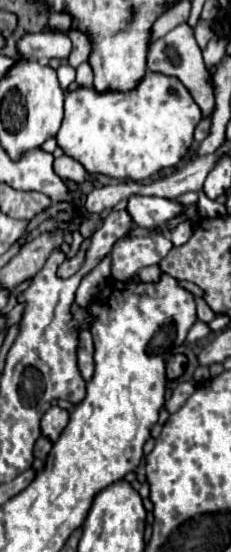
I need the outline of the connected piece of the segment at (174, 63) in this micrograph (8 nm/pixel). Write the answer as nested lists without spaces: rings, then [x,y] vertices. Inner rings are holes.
[[[186,23],[178,25],[170,33],[166,33],[164,37],[160,37],[160,39],[156,39],[156,41],[152,41],[148,45],[148,69],[156,71],[156,73],[178,77],[184,83],[184,87],[190,91],[190,95],[194,97],[198,107],[202,109],[202,117],[206,119],[212,113],[212,109],[214,109],[214,95],[212,95],[210,73],[204,67],[202,51],[200,51],[200,47],[198,47],[198,43],[194,39],[194,31]]]

